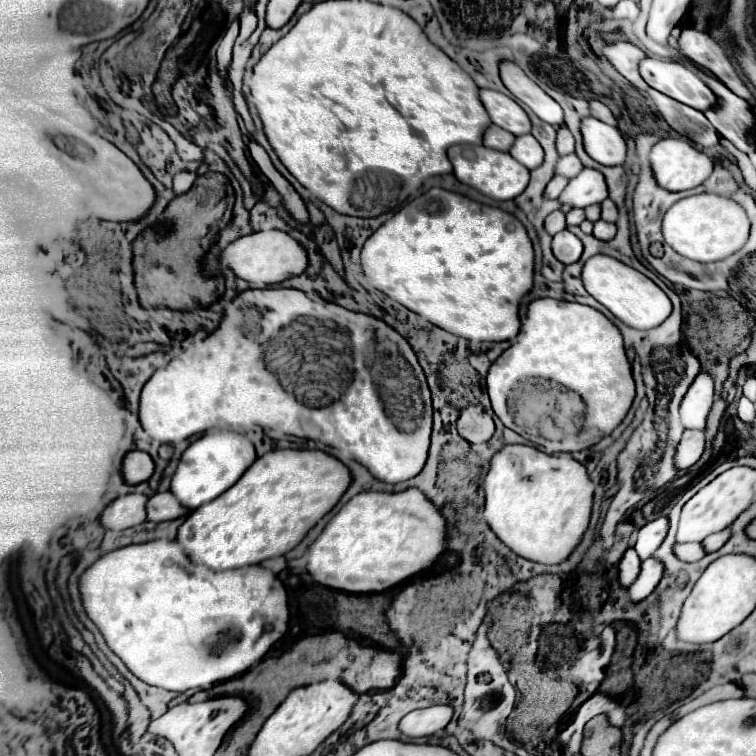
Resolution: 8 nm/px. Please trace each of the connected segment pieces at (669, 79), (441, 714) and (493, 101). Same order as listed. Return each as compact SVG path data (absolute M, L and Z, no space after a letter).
M643 58L639 62L639 74L651 88L695 110L705 112L715 104L715 94L693 72L673 60Z
M443 704L423 708L423 710L413 710L401 718L399 730L409 738L431 736L431 734L443 730L449 724L451 716L453 716L453 708L443 706Z
M481 90L479 96L493 124L501 126L503 130L509 130L515 136L531 132L529 116L515 100L495 90Z

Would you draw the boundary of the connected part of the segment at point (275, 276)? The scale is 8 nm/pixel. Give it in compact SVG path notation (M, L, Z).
M281 230L253 232L233 240L219 256L219 264L231 270L237 278L245 282L255 282L257 286L271 286L293 276L299 276L307 268L307 254L301 244Z

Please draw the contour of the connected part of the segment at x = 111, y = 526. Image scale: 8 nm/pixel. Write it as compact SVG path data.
M125 494L115 498L101 512L101 524L107 530L127 530L145 522L145 494Z

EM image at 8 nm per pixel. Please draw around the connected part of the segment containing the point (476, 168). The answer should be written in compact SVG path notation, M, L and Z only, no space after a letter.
M451 146L449 160L453 164L453 170L459 182L473 186L481 194L495 200L517 198L527 188L527 182L529 182L529 170L507 152L495 152L485 146Z

